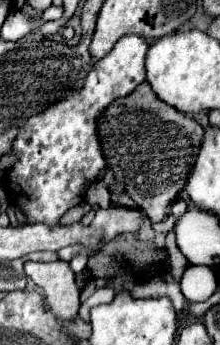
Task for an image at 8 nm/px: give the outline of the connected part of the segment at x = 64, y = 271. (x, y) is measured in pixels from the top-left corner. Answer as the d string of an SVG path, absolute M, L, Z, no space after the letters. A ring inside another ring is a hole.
M63 260L25 262L25 274L43 288L45 304L61 322L71 322L79 310L79 290L76 276Z

